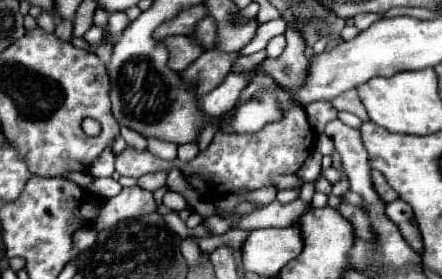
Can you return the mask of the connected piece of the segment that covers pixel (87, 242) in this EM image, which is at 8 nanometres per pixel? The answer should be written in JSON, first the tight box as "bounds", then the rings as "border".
{"bounds":[75,228,97,250],"border":[[[83,228],[81,232],[77,232],[75,244],[77,244],[79,250],[93,248],[97,244],[97,232],[95,232],[95,228]]]}

